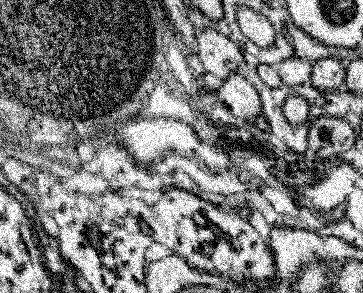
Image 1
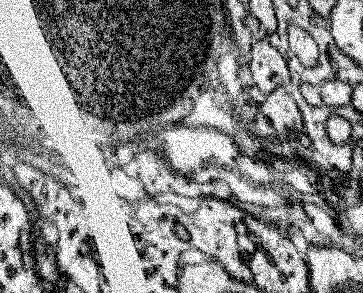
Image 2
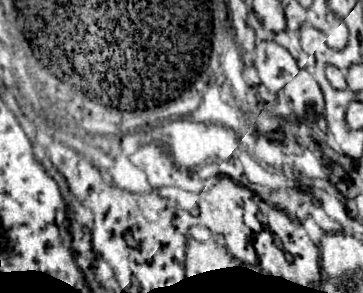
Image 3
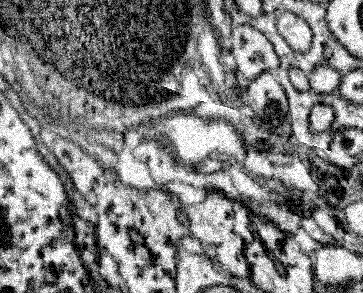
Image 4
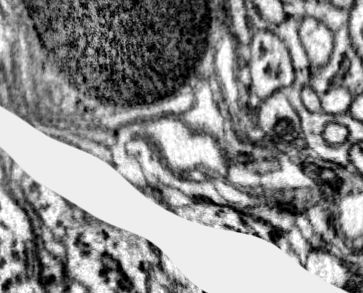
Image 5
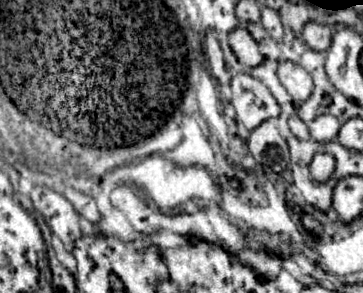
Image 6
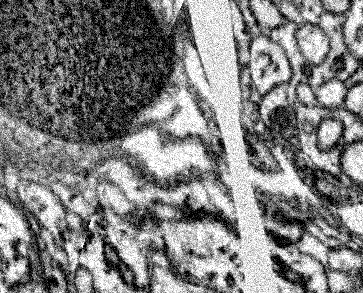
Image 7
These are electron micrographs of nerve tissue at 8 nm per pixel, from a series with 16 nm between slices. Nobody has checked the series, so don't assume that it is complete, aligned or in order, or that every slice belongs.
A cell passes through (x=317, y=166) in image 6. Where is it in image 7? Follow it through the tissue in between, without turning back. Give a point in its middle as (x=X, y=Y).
(x=330, y=133)

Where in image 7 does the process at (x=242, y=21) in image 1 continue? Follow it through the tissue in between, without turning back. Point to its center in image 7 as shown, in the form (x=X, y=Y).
(x=313, y=45)

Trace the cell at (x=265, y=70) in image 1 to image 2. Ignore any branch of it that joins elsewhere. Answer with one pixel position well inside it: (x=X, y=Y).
(x=308, y=92)

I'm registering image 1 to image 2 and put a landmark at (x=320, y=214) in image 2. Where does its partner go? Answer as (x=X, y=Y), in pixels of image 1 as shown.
(x=279, y=198)

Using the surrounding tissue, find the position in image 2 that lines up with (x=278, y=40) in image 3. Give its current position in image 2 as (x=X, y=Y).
(x=271, y=41)

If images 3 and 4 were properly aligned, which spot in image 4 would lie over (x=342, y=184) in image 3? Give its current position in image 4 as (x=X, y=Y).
(x=332, y=193)

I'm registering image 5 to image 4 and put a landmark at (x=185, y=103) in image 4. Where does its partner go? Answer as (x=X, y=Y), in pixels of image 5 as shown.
(x=174, y=106)

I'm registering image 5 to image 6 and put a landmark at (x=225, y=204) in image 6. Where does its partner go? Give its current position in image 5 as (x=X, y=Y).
(x=231, y=177)

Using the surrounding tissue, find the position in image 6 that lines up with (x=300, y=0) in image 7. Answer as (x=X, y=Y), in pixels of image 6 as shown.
(x=282, y=38)

